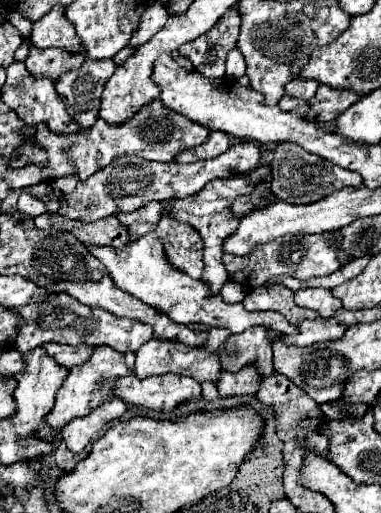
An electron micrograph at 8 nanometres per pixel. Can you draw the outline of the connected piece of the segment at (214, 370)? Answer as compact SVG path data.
M208 329L208 341L206 349L186 349L186 345L178 345L178 341L154 341L150 339L136 351L136 365L134 365L134 375L138 379L152 377L152 375L166 375L166 373L178 373L178 375L188 375L196 379L198 383L216 383L220 379L220 365L218 357L214 357L214 351L222 341L230 335L226 329Z

